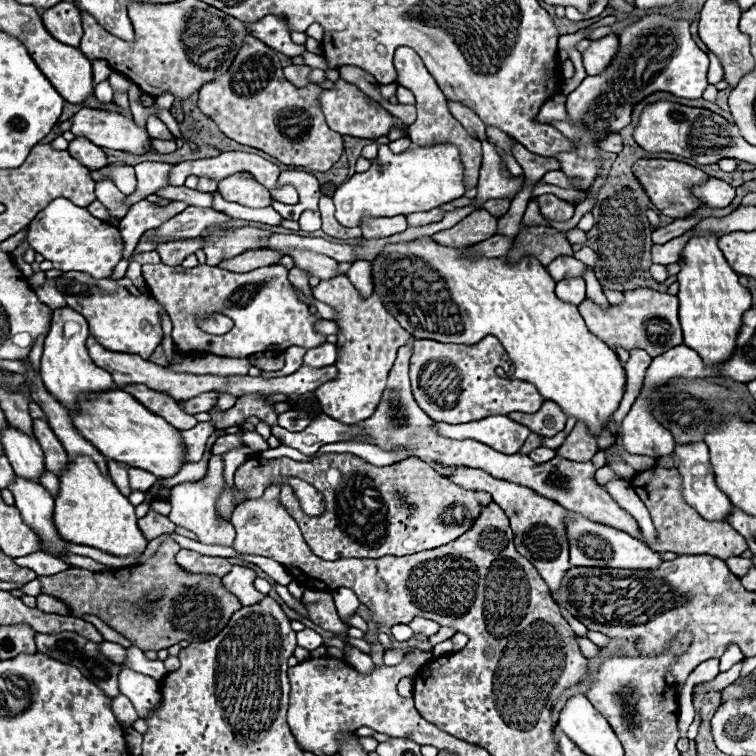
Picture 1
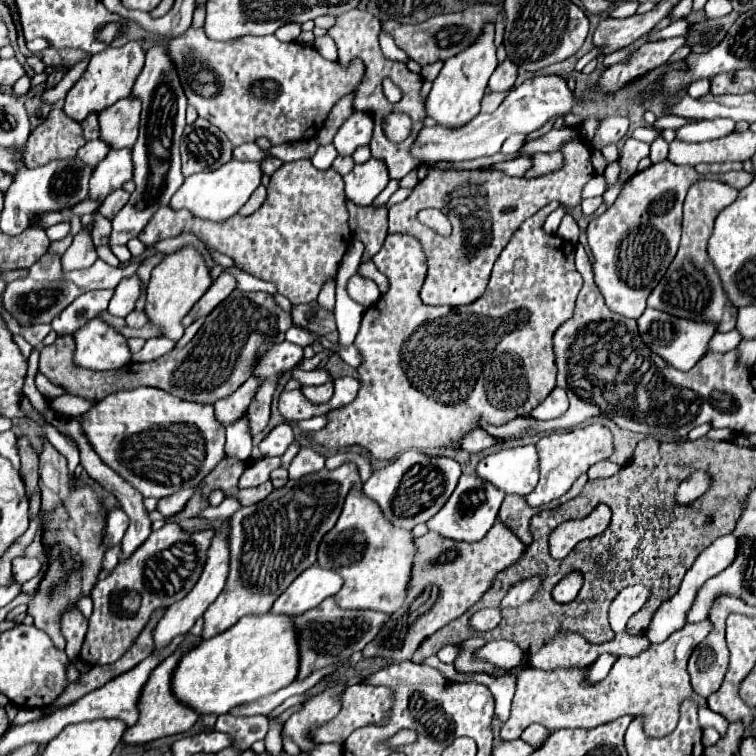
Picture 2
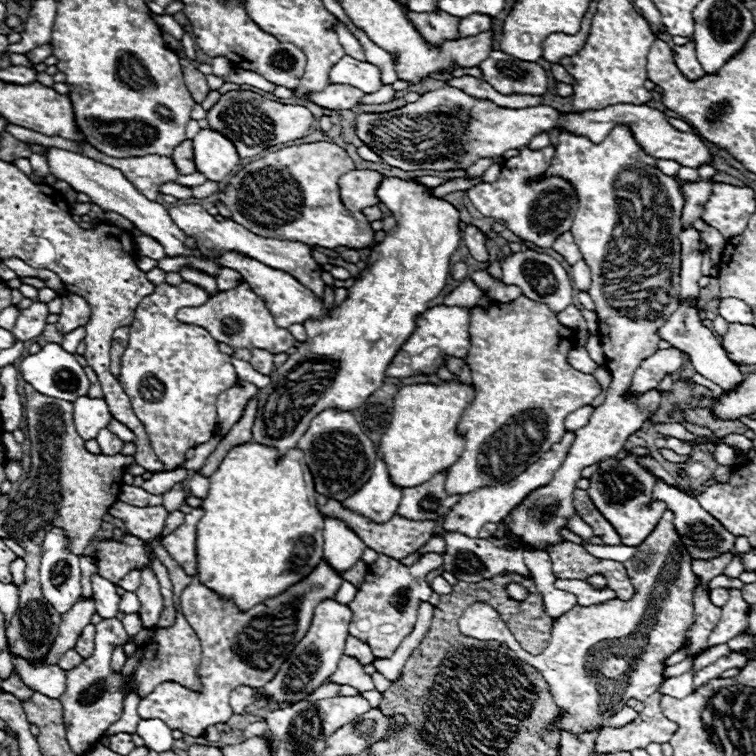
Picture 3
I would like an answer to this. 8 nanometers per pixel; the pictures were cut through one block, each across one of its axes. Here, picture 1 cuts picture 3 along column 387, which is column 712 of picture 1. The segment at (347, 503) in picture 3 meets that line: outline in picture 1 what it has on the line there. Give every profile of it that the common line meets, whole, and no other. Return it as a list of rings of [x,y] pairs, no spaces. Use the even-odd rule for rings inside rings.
[[[696,442],[696,444],[676,444],[674,450],[676,458],[678,458],[678,470],[682,474],[682,488],[684,488],[684,500],[696,508],[700,512],[700,516],[704,516],[706,520],[718,520],[718,522],[726,522],[730,512],[732,512],[732,502],[728,500],[728,496],[718,488],[714,472],[712,472],[712,464],[710,464],[710,454],[708,454],[708,446],[704,442]]]

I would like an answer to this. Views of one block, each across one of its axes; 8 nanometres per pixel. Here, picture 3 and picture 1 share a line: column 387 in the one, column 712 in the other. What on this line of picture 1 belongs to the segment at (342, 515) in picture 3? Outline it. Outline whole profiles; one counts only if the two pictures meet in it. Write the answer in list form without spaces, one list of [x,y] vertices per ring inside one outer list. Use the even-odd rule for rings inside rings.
[[[676,468],[646,470],[632,480],[632,488],[636,490],[636,494],[642,498],[642,502],[650,510],[650,516],[658,530],[658,542],[650,546],[652,550],[676,552],[676,554],[710,554],[710,556],[716,556],[722,560],[740,556],[742,552],[748,550],[748,542],[744,540],[744,536],[740,536],[730,524],[708,522],[692,506],[688,506],[684,502],[682,476]]]

